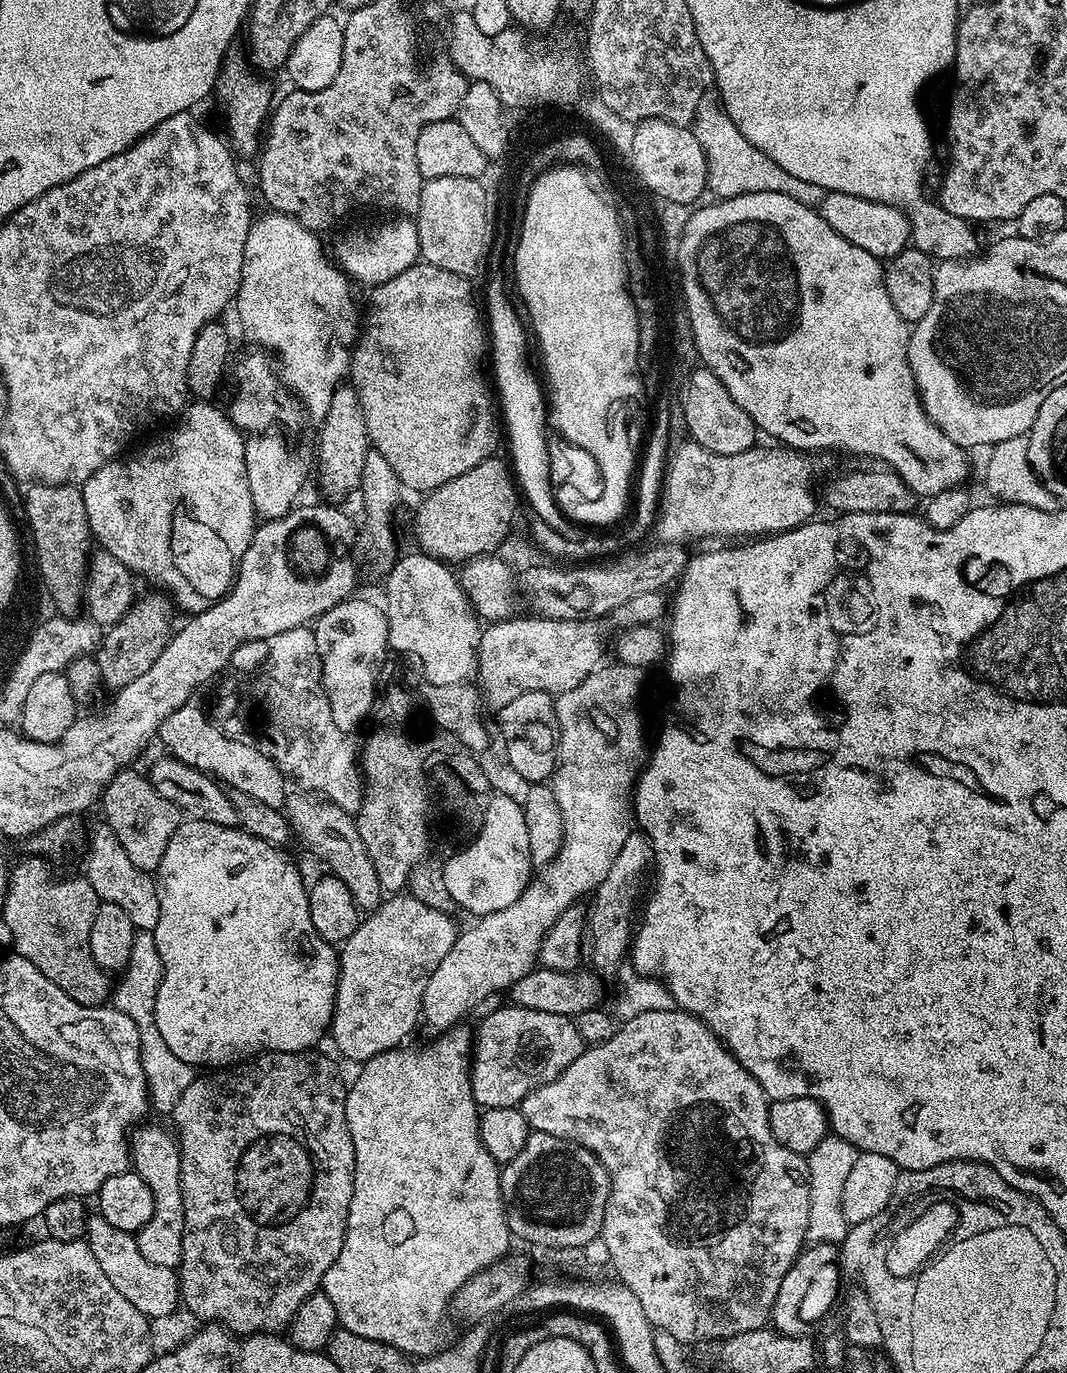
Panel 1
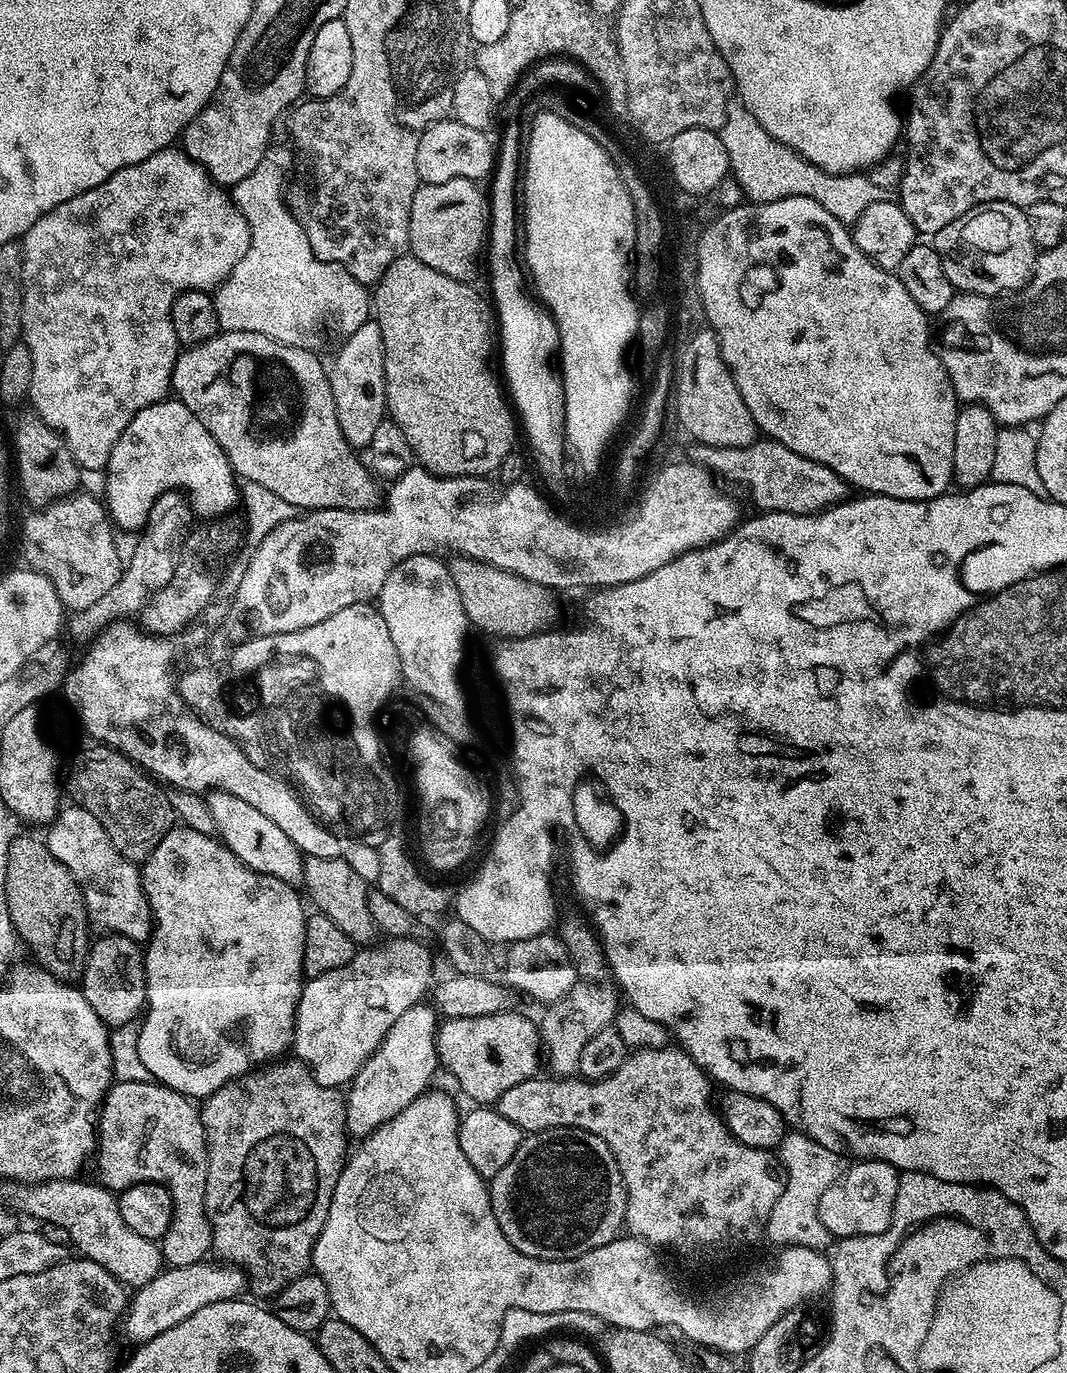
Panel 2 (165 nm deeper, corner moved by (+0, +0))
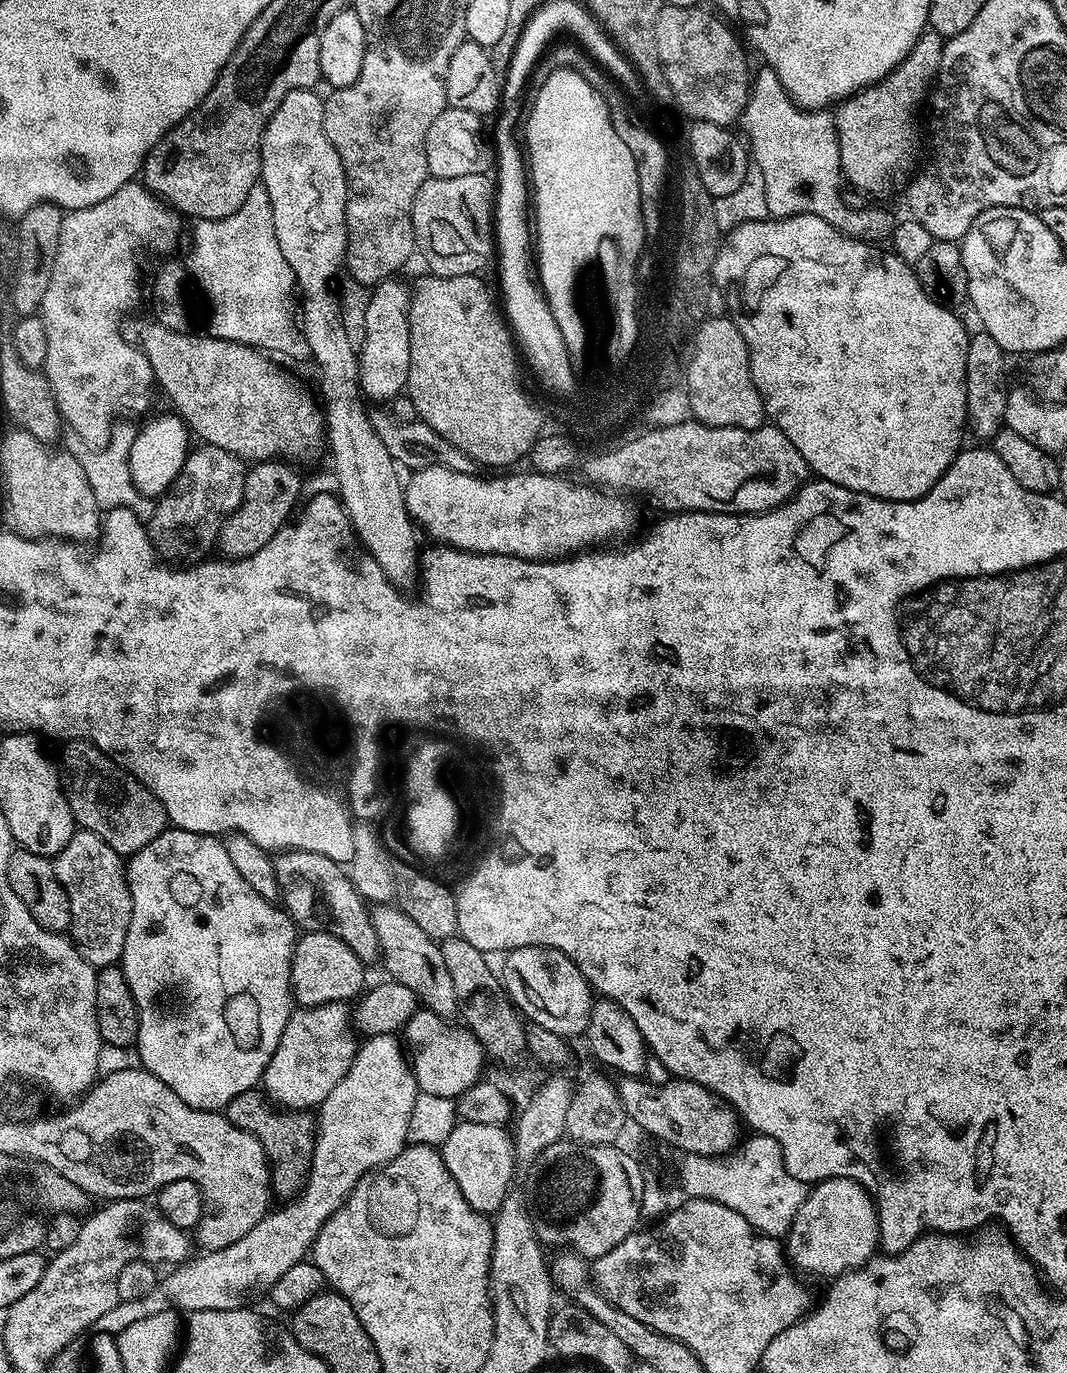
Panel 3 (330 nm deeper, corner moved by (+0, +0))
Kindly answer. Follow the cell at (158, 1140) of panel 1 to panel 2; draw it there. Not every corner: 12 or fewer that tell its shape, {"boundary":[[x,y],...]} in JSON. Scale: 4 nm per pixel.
{"boundary":[[116,1080],[96,1122],[101,1181],[161,1184],[165,1265],[209,1255],[199,1107]]}

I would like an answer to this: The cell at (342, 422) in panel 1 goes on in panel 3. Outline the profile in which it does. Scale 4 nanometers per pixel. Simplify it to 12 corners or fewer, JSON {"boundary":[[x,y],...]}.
{"boundary":[[410,288],[371,289],[360,391],[390,402],[410,374]]}

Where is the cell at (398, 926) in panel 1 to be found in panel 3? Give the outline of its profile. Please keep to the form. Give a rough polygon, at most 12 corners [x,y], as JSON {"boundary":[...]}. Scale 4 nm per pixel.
{"boundary":[[347,1003],[297,1007],[264,1067],[267,1099],[319,1109],[358,1040]]}

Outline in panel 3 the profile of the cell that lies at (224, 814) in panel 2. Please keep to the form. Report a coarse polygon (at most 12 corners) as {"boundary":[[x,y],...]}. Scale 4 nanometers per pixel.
{"boundary":[[313,852],[275,857],[282,905],[366,966],[380,960],[366,901]]}

